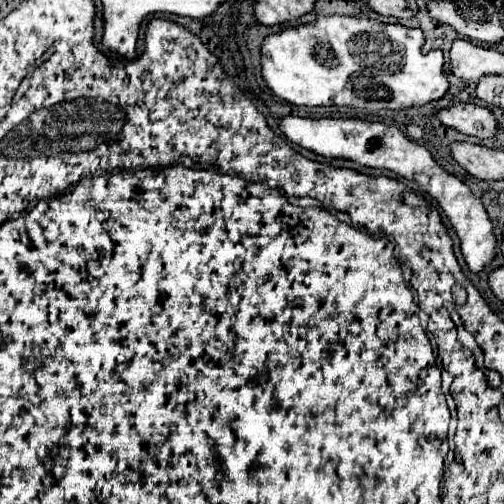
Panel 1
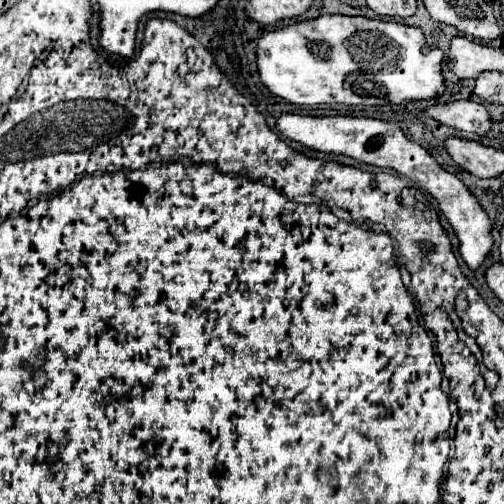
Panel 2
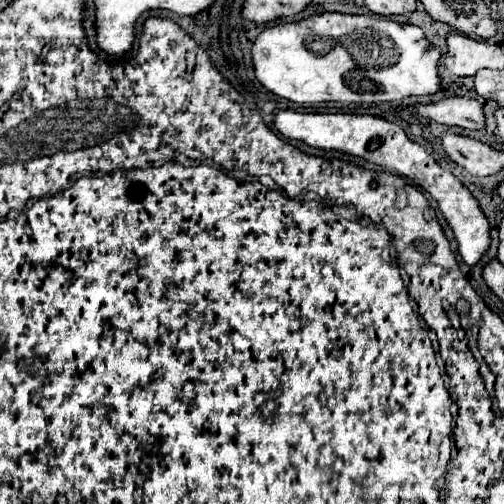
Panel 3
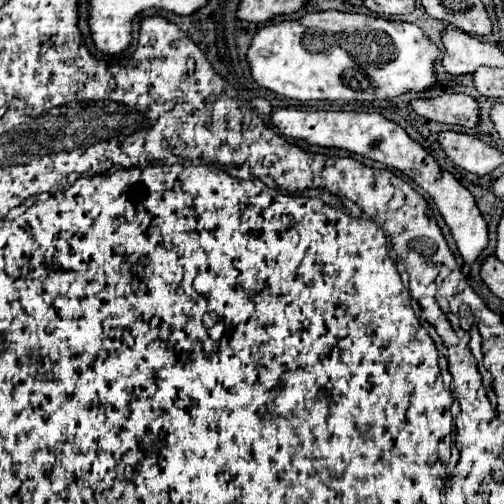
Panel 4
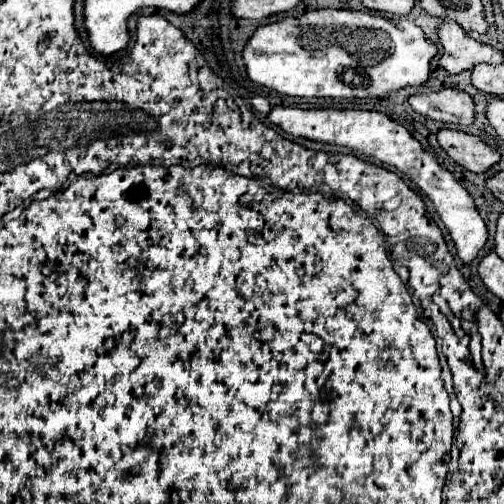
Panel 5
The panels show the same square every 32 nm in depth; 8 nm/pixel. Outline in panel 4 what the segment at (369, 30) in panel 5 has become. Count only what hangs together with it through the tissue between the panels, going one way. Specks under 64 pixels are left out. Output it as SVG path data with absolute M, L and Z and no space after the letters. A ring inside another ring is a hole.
M314 12L300 20L284 20L272 26L262 28L248 50L248 64L254 80L284 96L298 102L316 102L316 100L344 100L344 102L372 102L372 100L390 100L406 92L428 92L436 84L434 62L438 60L440 50L434 46L416 24L384 20L380 16L368 14L348 14L348 12Z

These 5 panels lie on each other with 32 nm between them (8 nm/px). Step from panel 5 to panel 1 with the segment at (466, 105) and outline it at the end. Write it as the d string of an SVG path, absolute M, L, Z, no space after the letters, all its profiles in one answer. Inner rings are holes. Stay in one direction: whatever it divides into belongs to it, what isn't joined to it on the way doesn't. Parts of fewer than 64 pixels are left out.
M456 104L456 106L450 106L446 110L440 110L436 112L436 118L462 132L462 134L468 134L468 136L476 136L480 140L486 140L486 138L492 138L498 130L498 120L496 116L484 108L484 106L476 106L476 104Z

